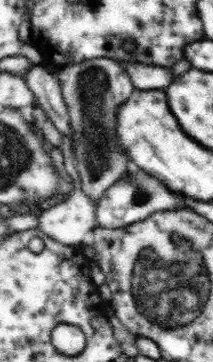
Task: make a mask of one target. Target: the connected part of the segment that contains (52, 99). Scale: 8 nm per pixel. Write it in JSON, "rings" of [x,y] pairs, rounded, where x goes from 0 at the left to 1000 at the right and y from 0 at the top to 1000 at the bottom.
{"rings":[[[178,177],[141,185],[136,196],[94,213],[108,215],[131,243],[160,257],[169,285],[258,343],[272,365],[338,384],[319,296],[300,282],[291,240],[258,204],[211,191],[207,180]]]}

